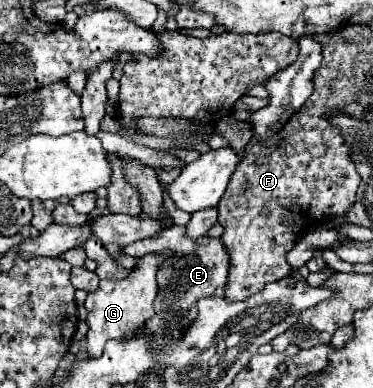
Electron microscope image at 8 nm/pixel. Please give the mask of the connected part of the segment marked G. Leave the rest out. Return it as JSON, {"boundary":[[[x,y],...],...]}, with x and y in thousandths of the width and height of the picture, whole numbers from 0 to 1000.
{"boundary":[[[391,660],[375,670],[375,680],[354,696],[354,706],[338,722],[268,727],[263,747],[236,758],[231,768],[231,799],[236,799],[236,861],[231,861],[231,907],[236,923],[268,923],[279,887],[290,876],[349,876],[408,814],[413,814],[413,768],[424,753],[418,737],[418,696],[434,680],[434,660]]]}

